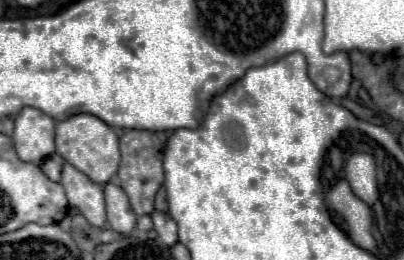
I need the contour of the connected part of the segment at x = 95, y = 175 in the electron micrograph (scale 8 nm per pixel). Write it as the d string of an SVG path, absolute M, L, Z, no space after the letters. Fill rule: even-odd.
M73 115L57 123L57 155L89 175L93 183L105 185L117 175L119 167L119 139L115 131L95 115Z

